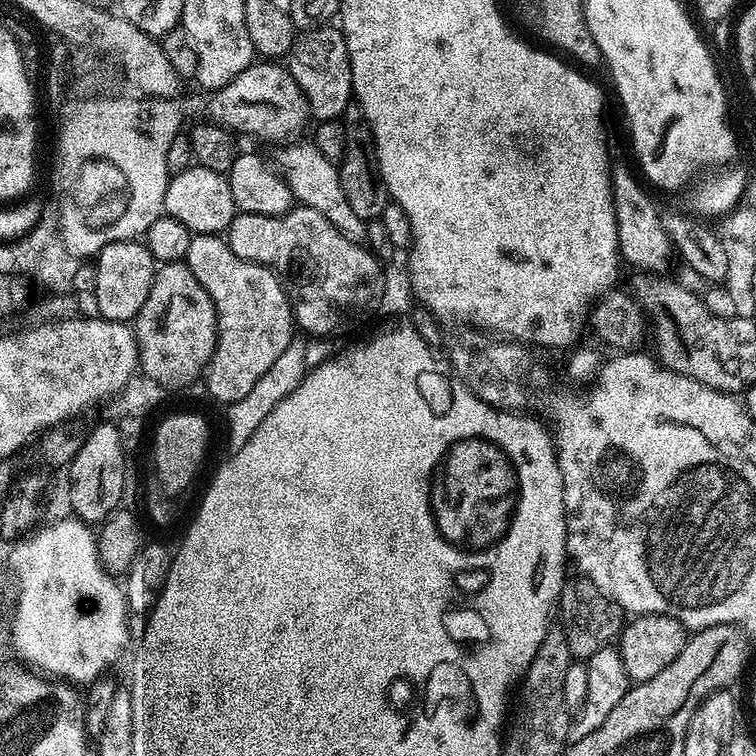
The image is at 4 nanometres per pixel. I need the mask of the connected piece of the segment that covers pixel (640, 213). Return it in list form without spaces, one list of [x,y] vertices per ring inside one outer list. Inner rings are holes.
[[[613,163],[610,168],[612,178],[612,201],[616,207],[616,225],[618,226],[618,242],[620,254],[625,261],[629,260],[636,269],[648,274],[660,274],[668,264],[668,252],[673,251],[668,241],[666,230],[660,221],[661,213],[656,212],[650,197],[644,193],[645,185],[632,177],[632,172],[624,164]]]

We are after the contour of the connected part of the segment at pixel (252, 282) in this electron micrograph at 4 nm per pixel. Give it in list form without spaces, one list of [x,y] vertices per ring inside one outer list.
[[[196,234],[186,257],[188,269],[210,294],[216,311],[216,349],[206,369],[208,392],[222,406],[246,397],[294,337],[294,317],[285,285],[271,268],[238,258],[220,234]]]

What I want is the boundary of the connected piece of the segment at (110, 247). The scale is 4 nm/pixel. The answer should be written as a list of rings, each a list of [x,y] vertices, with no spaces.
[[[139,239],[119,240],[107,244],[95,257],[96,265],[96,308],[101,317],[106,320],[121,322],[135,321],[136,315],[142,310],[142,302],[150,294],[152,279],[158,267],[157,261],[152,259],[147,243]]]

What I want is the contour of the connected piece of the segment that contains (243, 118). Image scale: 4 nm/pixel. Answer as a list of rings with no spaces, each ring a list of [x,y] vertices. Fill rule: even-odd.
[[[254,62],[234,82],[226,82],[226,86],[215,89],[209,96],[212,97],[205,102],[204,112],[211,123],[220,124],[241,137],[257,136],[277,146],[295,141],[295,136],[310,121],[308,103],[298,82],[294,82],[287,67],[280,62]]]

